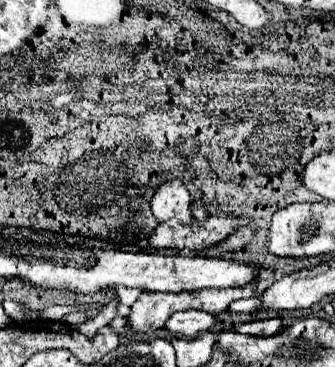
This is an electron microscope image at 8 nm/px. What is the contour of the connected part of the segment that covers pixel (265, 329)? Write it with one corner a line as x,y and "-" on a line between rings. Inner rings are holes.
263,319
263,321
249,321
249,323
241,323
235,325
235,331
243,333
243,335
275,335
281,329
281,319

